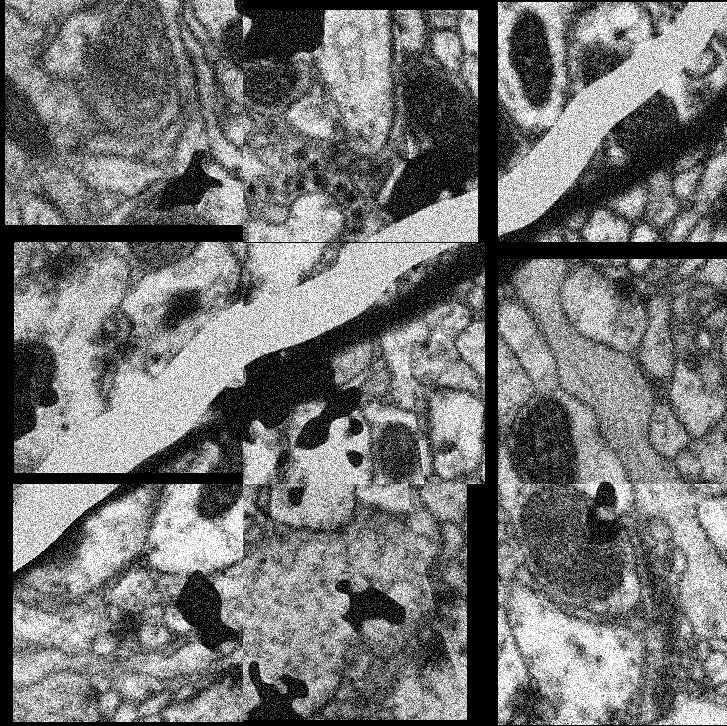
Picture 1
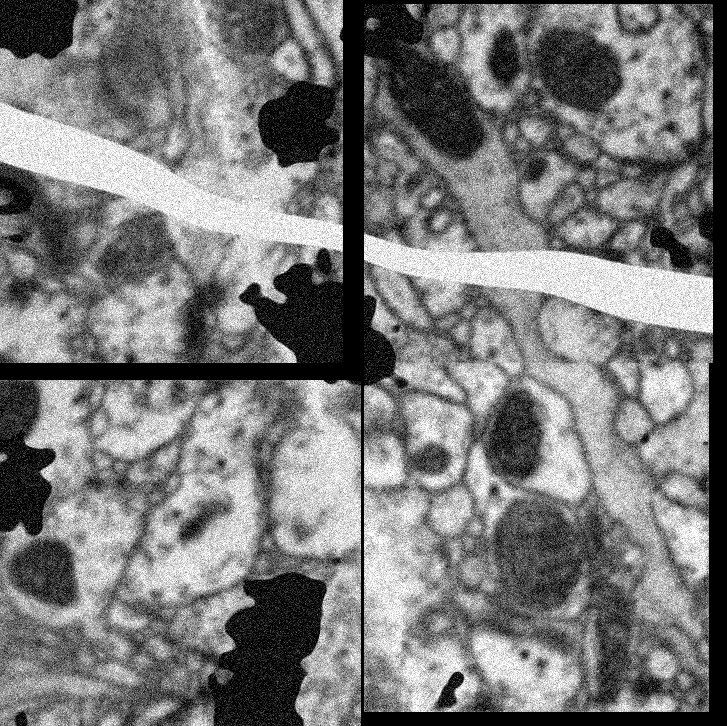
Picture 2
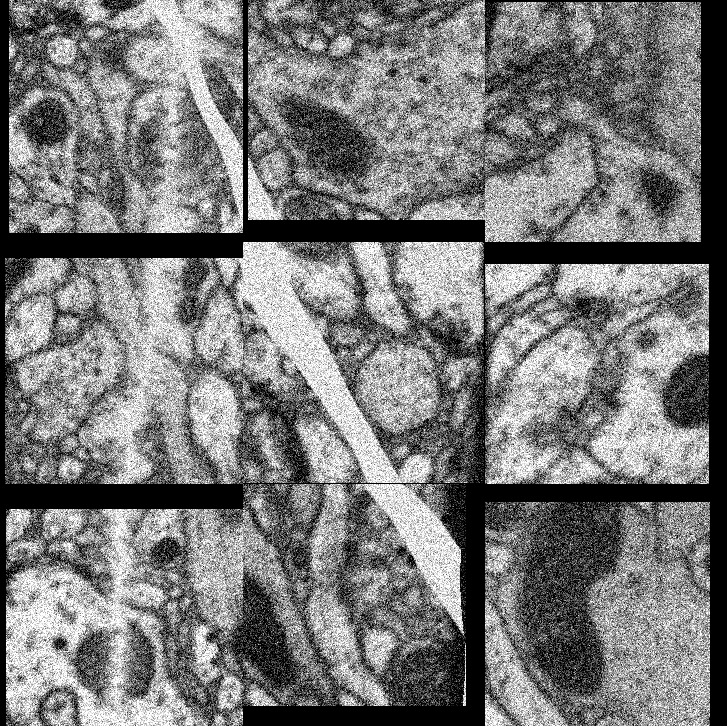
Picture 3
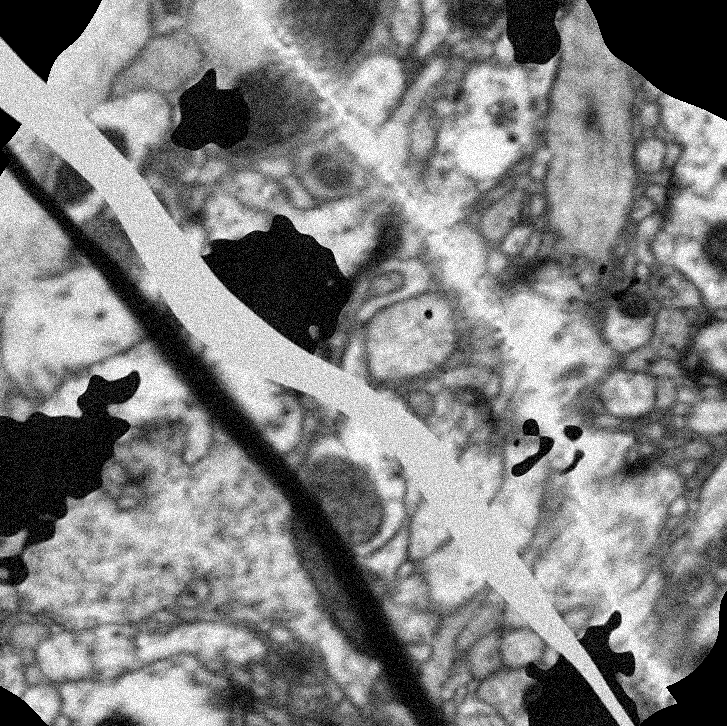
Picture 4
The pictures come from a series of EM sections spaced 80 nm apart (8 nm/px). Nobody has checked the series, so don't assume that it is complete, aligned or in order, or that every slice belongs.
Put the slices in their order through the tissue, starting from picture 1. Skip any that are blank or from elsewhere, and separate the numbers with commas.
1, 2, 3, 4

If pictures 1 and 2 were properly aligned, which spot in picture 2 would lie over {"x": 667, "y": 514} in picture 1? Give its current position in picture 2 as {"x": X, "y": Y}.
{"x": 623, "y": 514}

